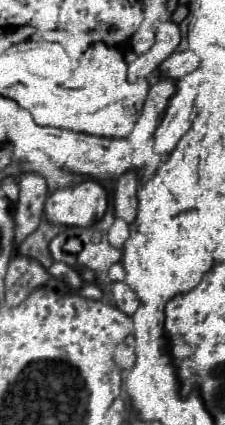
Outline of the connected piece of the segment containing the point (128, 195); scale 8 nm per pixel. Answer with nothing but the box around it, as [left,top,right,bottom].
[114,172,136,224]

